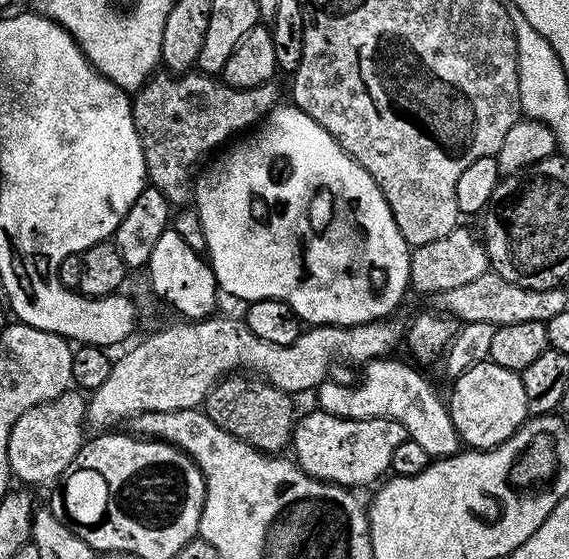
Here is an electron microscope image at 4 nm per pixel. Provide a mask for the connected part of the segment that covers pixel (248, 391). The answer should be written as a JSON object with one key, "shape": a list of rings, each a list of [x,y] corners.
{"shape":[[[235,373],[221,379],[206,394],[204,410],[206,416],[220,429],[232,433],[232,437],[240,437],[248,445],[267,453],[278,453],[282,446],[291,442],[294,434],[294,403],[291,392],[281,391],[276,385],[266,382],[261,377],[250,373]]]}

